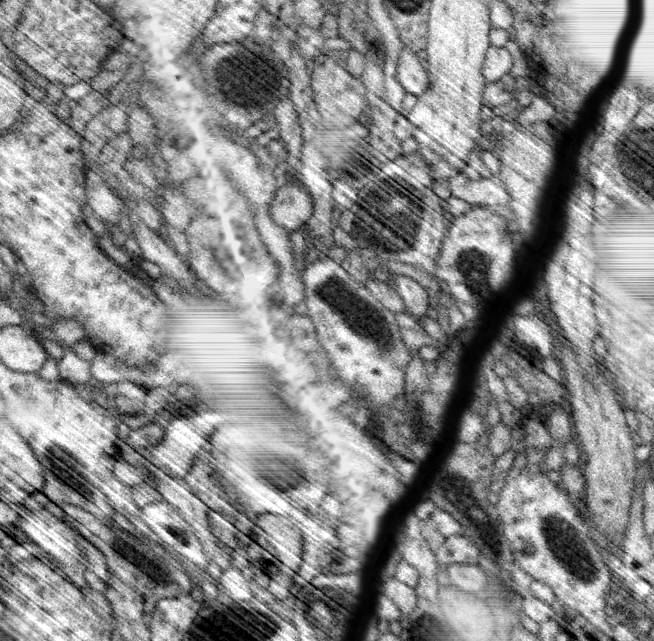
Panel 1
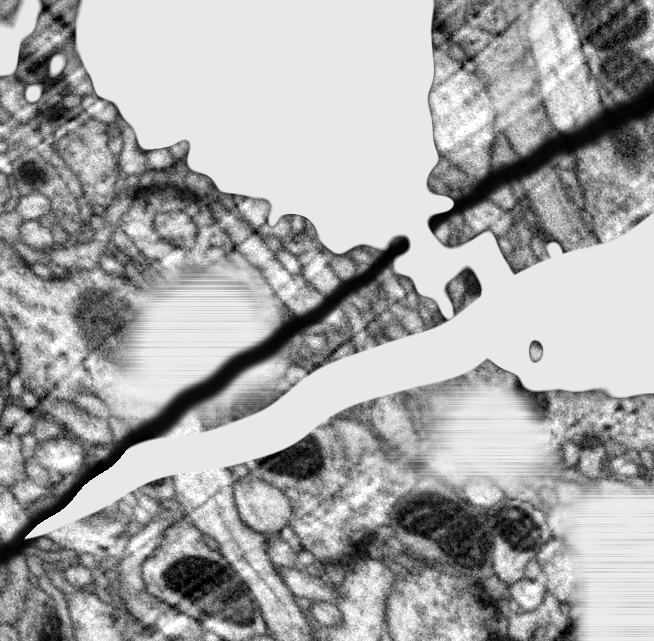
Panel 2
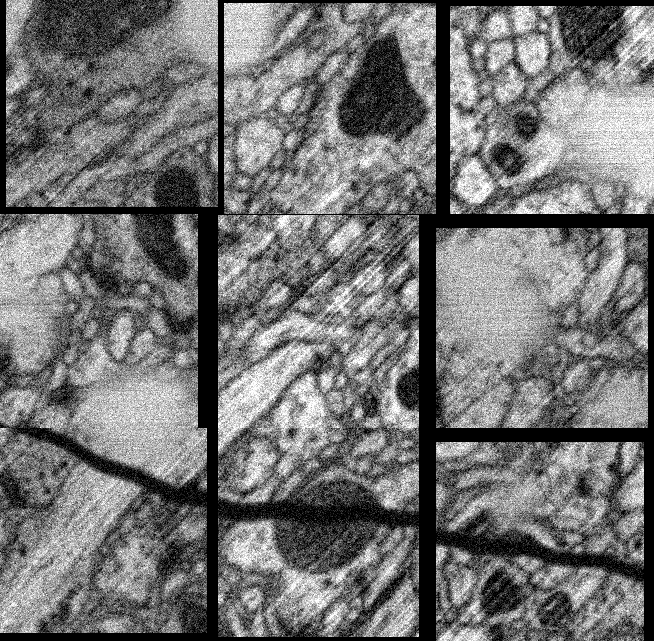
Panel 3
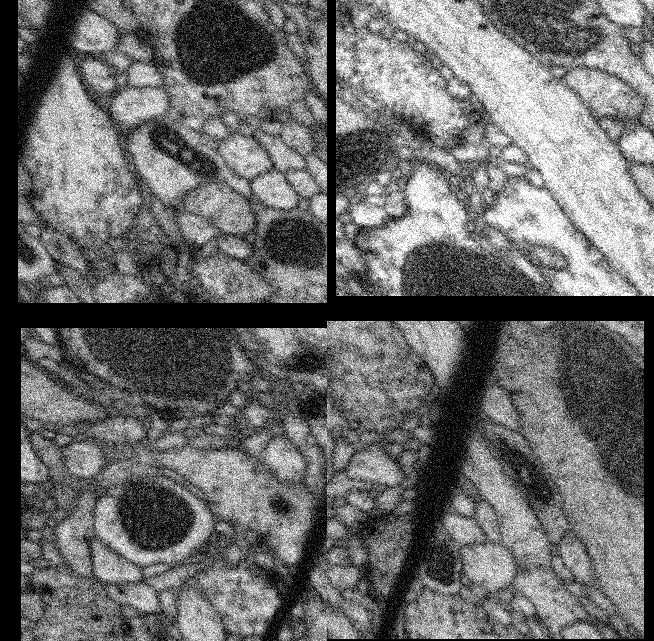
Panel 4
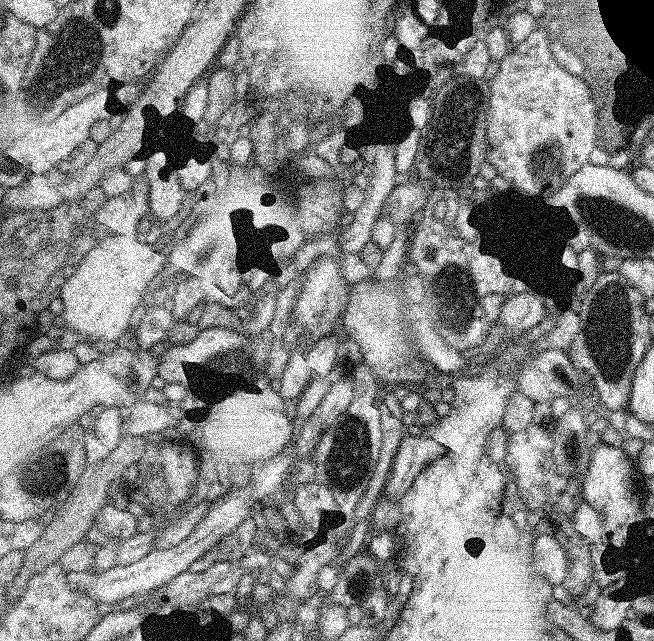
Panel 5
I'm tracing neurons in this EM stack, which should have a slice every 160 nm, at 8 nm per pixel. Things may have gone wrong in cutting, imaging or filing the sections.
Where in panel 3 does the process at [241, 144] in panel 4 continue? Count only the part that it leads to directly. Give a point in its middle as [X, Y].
[509, 85]

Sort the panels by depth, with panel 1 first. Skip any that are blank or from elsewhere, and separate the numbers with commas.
1, 5, 2, 3, 4

